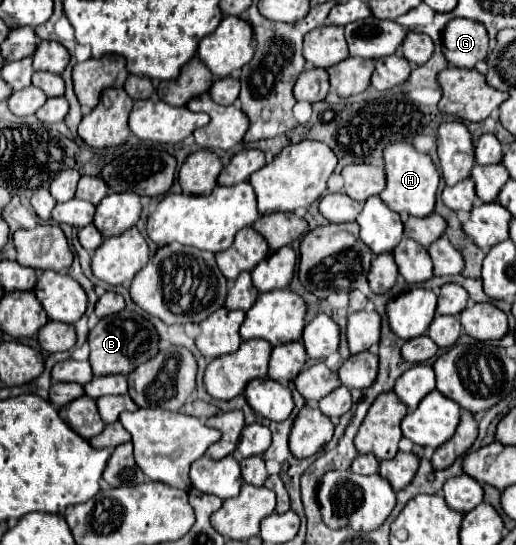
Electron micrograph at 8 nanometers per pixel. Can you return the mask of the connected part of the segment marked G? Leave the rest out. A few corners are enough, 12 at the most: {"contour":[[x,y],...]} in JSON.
{"contour":[[452,19],[442,43],[450,65],[474,69],[490,55],[486,27]]}

